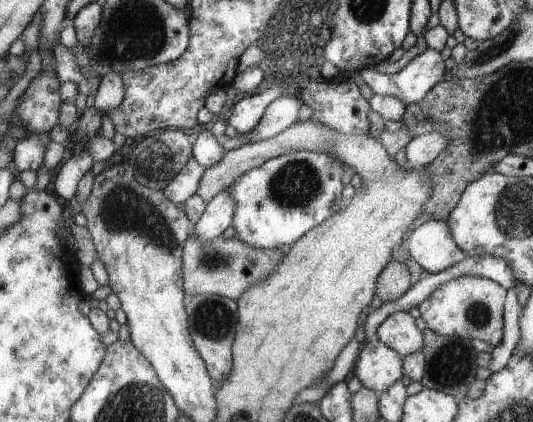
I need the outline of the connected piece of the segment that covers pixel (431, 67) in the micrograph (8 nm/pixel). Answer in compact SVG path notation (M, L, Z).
M427 48L395 74L379 73L373 66L360 71L360 76L375 93L397 97L407 106L421 100L443 80L445 71L445 59L441 53Z

